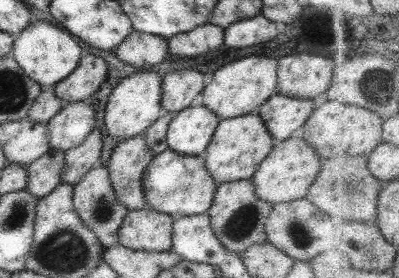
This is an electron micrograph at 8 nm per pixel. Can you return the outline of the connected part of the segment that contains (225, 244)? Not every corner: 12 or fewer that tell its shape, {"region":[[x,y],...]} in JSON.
{"region":[[249,178],[216,185],[206,213],[217,242],[241,256],[266,242],[271,204]]}

